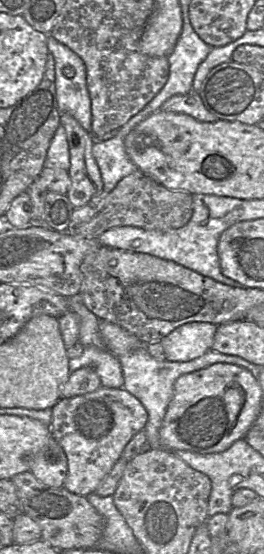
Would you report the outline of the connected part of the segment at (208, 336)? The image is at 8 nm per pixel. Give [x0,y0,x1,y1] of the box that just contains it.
[161,321,217,362]

